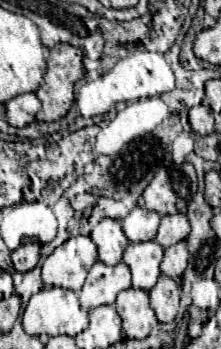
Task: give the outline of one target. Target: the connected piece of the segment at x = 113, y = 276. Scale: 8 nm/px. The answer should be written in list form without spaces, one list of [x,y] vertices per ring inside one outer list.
[[[96,261],[86,277],[84,287],[80,289],[80,305],[90,311],[100,305],[114,305],[116,295],[124,289],[130,289],[130,271],[126,263],[108,267],[106,263]]]

